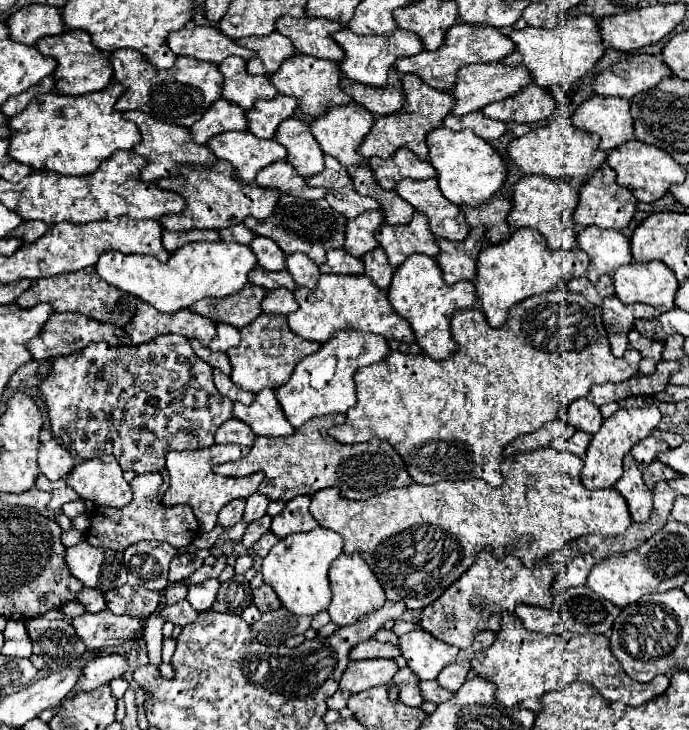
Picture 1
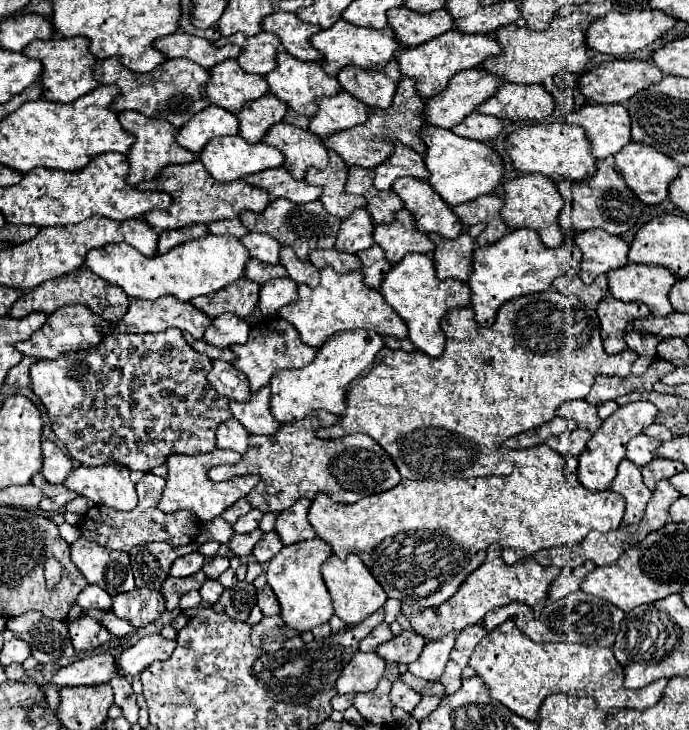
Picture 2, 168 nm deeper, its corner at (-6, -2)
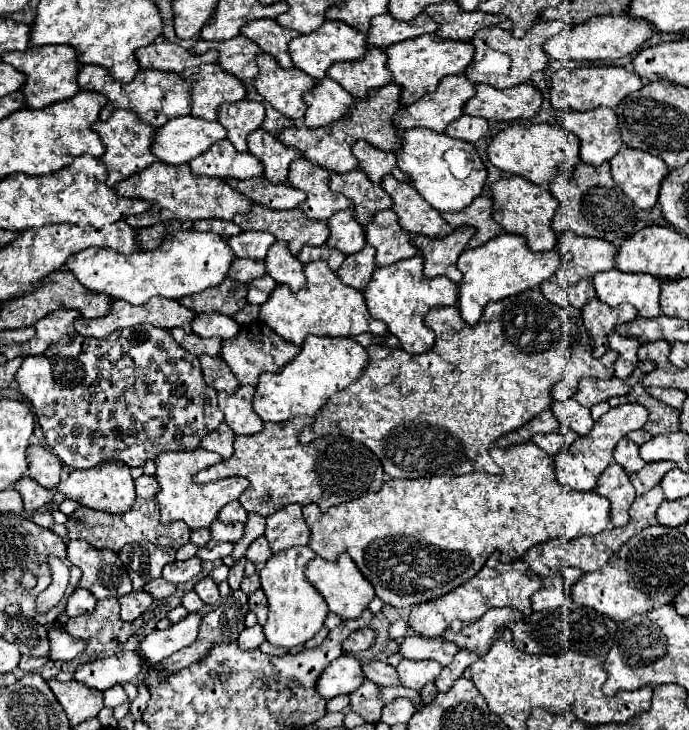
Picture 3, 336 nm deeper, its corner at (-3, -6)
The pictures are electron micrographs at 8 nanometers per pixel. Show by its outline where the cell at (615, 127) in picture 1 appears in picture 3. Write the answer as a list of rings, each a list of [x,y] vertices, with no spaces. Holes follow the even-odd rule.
[[[593,108],[587,112],[565,112],[559,122],[581,142],[579,158],[585,164],[599,166],[611,160],[621,148],[617,116],[611,108]]]

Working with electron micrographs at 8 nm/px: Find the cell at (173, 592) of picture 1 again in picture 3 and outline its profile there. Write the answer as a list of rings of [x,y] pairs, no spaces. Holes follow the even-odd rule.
[[[191,590],[191,592],[187,592],[185,596],[183,596],[183,608],[187,610],[187,612],[199,612],[199,610],[203,610],[205,608],[205,604],[201,602],[201,598]]]

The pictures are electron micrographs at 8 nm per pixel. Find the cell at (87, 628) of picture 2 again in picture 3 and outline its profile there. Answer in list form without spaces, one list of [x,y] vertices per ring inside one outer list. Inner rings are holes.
[[[51,630],[49,632],[49,660],[73,660],[85,650],[85,642],[79,638],[73,638],[65,630]]]

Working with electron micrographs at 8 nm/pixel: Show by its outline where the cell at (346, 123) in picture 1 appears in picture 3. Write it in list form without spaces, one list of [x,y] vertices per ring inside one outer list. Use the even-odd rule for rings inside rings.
[[[327,76],[319,80],[311,90],[307,90],[303,98],[307,104],[305,126],[309,128],[327,126],[339,120],[353,104],[353,96],[347,94],[335,80]]]

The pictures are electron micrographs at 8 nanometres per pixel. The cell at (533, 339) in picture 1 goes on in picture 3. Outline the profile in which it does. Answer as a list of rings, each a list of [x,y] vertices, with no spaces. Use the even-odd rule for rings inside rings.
[[[533,288],[529,292],[517,294],[517,296],[509,296],[505,300],[497,300],[497,302],[489,302],[489,306],[485,306],[485,312],[481,316],[481,320],[475,326],[469,326],[461,320],[457,306],[437,306],[431,308],[429,314],[425,316],[425,326],[429,326],[435,332],[435,344],[429,352],[425,354],[409,354],[409,352],[397,352],[395,348],[389,346],[377,346],[371,344],[367,348],[367,356],[369,356],[369,364],[363,370],[361,378],[355,380],[349,388],[337,392],[333,398],[327,400],[327,404],[321,408],[321,412],[315,416],[315,422],[311,426],[305,426],[299,432],[299,440],[303,444],[309,444],[315,438],[321,438],[325,434],[341,434],[347,436],[351,440],[357,440],[361,444],[365,444],[383,464],[383,470],[389,478],[431,478],[431,476],[439,476],[439,474],[447,474],[447,476],[459,476],[465,472],[475,472],[475,470],[483,470],[489,474],[499,474],[501,469],[491,458],[489,458],[489,446],[503,434],[515,430],[517,426],[523,426],[525,422],[529,422],[529,418],[533,418],[533,414],[539,414],[541,410],[545,410],[545,406],[553,404],[551,398],[551,388],[555,382],[559,382],[563,376],[573,374],[575,378],[595,378],[608,379],[613,377],[613,364],[618,358],[618,354],[613,350],[608,350],[601,358],[593,358],[591,356],[591,338],[587,334],[587,330],[581,324],[581,312],[571,308],[571,340],[569,340],[569,310],[549,302],[539,288]]]

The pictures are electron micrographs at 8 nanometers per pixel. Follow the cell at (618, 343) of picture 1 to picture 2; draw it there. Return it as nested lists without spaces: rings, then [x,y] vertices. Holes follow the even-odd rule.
[[[604,298],[598,308],[598,318],[600,318],[600,326],[602,326],[602,340],[604,340],[604,350],[608,354],[620,354],[622,350],[626,350],[626,342],[624,342],[624,332],[630,324],[630,320],[638,318],[638,316],[646,316],[650,310],[644,304],[636,304],[636,302],[620,302],[616,298]]]

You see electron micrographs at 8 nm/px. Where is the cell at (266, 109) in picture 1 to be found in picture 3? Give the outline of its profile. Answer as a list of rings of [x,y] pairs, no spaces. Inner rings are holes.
[[[233,102],[217,108],[217,122],[227,130],[227,140],[241,152],[247,152],[247,134],[257,130],[265,118],[265,108],[259,102]]]

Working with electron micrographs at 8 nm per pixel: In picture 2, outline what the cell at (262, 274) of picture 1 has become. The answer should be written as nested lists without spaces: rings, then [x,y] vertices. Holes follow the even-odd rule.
[[[250,258],[244,276],[248,276],[252,282],[266,284],[268,280],[274,280],[274,278],[286,278],[288,270],[284,270],[284,266],[280,266],[280,264],[272,266],[272,264],[264,264],[264,262],[258,262],[258,260]]]

